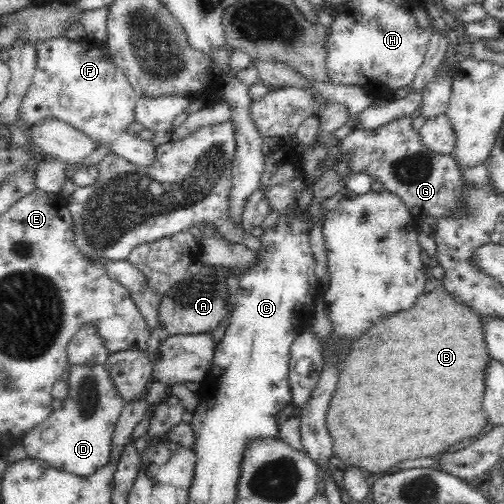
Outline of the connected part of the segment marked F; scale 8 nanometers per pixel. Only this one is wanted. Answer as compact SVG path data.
M63 36L35 44L35 71L23 98L20 118L28 128L54 118L135 166L154 164L156 147L128 129L135 122L138 100L132 85L105 49L99 48L99 44L94 48L88 46L88 42L72 41Z

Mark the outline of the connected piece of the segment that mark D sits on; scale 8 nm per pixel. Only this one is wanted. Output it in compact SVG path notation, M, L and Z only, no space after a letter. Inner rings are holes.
M100 363L94 365L76 364L70 366L69 369L67 395L62 401L62 406L53 410L51 415L37 427L31 429L30 432L26 432L19 444L22 444L22 447L26 449L30 458L43 460L51 467L86 478L108 464L113 432L125 402L118 394L117 388L110 379L104 365Z

